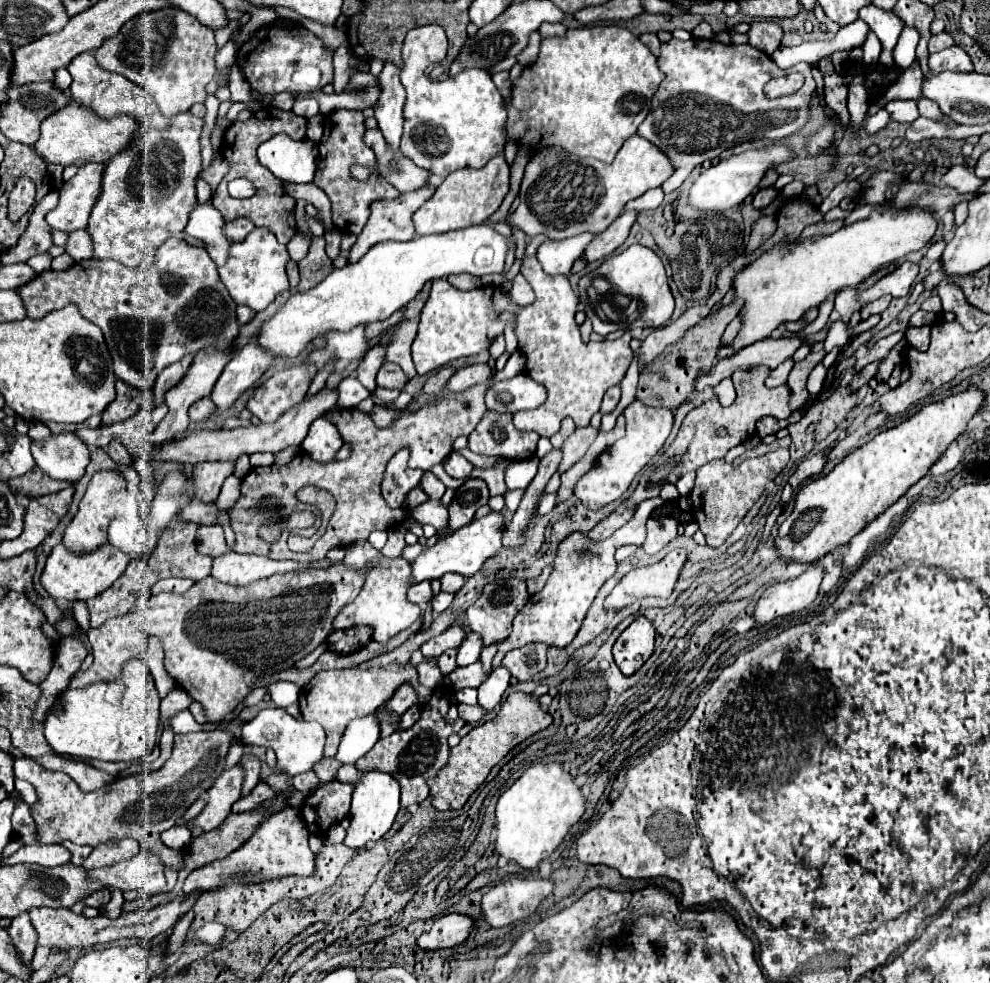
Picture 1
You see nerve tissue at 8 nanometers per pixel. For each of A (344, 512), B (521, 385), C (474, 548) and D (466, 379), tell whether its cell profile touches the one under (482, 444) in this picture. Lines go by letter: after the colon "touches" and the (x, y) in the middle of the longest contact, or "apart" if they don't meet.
A: touches (478, 422)
B: touches (500, 412)
C: apart
D: apart

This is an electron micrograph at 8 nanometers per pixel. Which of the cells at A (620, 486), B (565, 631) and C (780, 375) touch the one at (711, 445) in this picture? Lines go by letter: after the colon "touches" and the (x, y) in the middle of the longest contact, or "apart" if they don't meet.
A: touches (645, 467)
B: touches (648, 498)
C: touches (773, 386)

